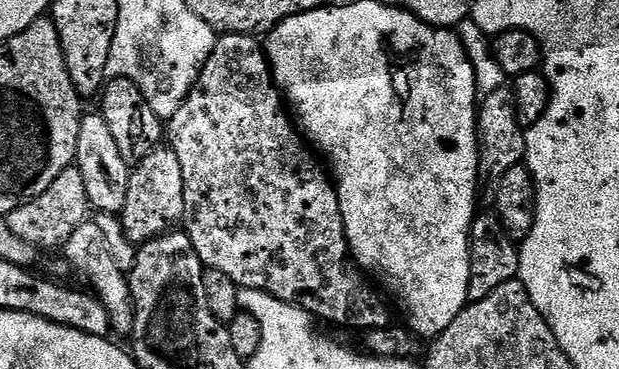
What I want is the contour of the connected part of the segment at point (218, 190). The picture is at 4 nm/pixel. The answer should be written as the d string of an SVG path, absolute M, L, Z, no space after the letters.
M246 33L223 34L217 40L214 51L210 51L210 59L206 59L206 63L200 68L198 79L192 84L192 89L186 95L186 99L180 104L178 111L174 111L174 115L167 118L166 141L174 151L174 155L178 157L179 166L182 167L183 232L188 234L196 257L201 260L205 269L222 271L222 275L229 277L241 289L261 289L263 293L269 293L286 303L297 305L298 308L312 314L313 318L320 320L321 317L322 320L329 321L332 325L345 325L348 329L360 329L359 331L387 329L390 324L387 307L380 302L379 295L370 286L364 285L365 278L361 270L350 260L348 240L344 230L344 220L340 214L335 184L323 168L320 170L316 166L315 159L308 154L309 146L302 140L301 134L297 132L294 125L294 130L292 130L292 125L288 122L287 115L284 114L282 94L272 79L272 66L268 64L265 46L261 42L259 45L256 41L259 40L255 36Z

